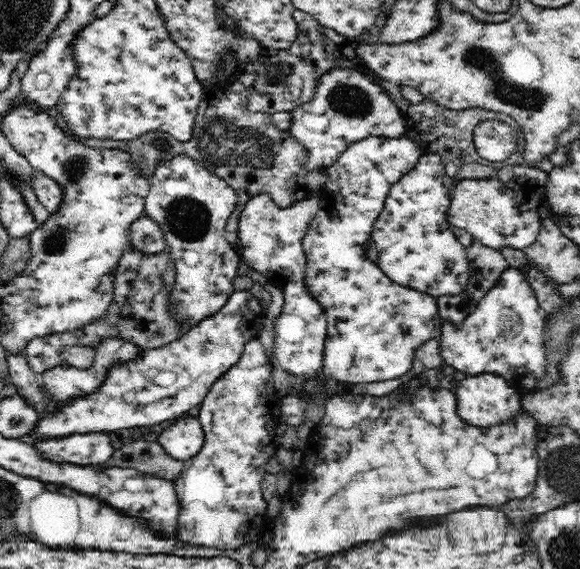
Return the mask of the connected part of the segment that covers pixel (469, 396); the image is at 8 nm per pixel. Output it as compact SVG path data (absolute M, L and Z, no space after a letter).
M494 374L471 375L457 384L457 414L470 426L494 426L520 410L521 398L508 380Z

